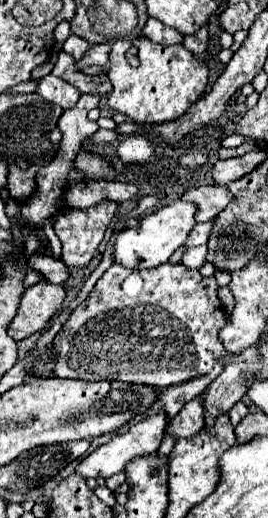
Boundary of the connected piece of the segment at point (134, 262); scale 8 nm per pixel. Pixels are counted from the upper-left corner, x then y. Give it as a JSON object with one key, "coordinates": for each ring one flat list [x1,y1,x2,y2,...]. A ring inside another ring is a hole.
{"coordinates":[[173,201,171,205,145,217,137,227,125,227,123,231,119,231,113,245,113,263,127,269,159,267,167,263,171,253,185,243,193,225,195,225,195,205,187,201]]}

